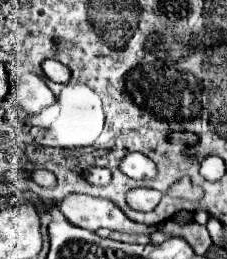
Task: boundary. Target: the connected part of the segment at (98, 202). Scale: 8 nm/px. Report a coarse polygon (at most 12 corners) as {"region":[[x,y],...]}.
{"region":[[67,194],[57,206],[85,230],[151,236],[147,226],[103,198]]}

